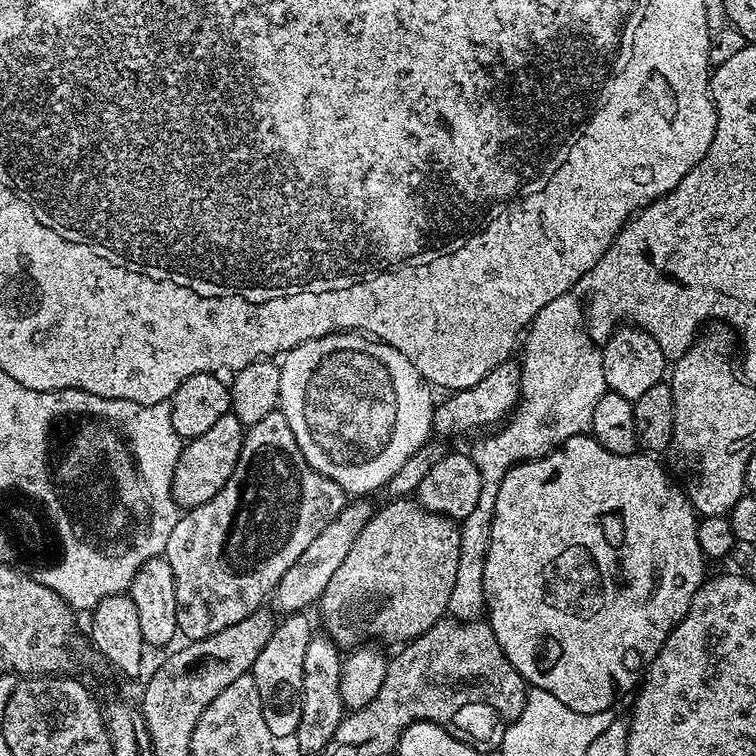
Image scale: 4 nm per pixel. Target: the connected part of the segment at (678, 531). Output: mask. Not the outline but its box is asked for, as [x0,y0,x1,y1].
[484,434,706,714]

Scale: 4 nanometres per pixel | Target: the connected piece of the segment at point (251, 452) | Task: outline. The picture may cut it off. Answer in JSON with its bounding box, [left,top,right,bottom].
[163,410,346,641]

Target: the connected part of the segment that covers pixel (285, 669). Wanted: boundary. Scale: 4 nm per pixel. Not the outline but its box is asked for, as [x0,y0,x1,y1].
[251,614,314,741]

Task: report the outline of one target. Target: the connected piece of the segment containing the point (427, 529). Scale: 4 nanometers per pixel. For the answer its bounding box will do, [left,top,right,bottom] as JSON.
[318,498,460,650]

